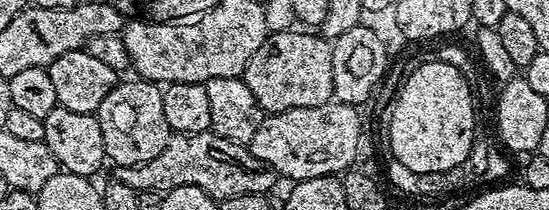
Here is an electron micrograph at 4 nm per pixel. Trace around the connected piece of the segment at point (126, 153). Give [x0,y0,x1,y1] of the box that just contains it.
[94,78,174,168]

